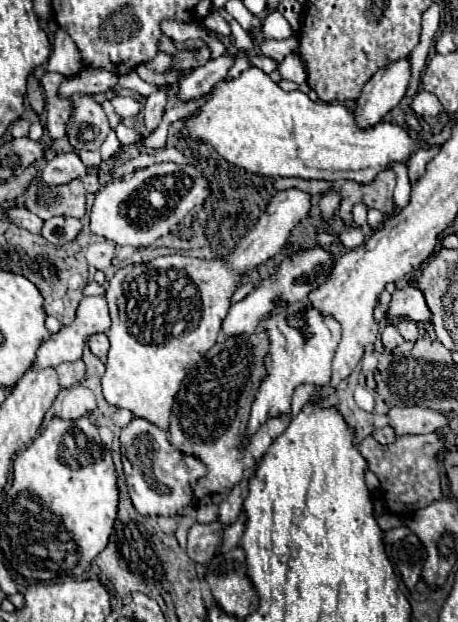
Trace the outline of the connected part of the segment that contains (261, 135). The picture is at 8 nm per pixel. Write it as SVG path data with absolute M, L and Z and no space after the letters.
M255 66L241 72L241 76L235 80L217 82L211 98L195 116L187 118L181 132L189 134L193 140L211 144L229 164L271 178L295 176L305 180L353 180L359 184L367 184L375 180L375 174L387 170L393 162L407 162L415 150L415 140L407 134L405 128L387 120L381 120L375 126L361 128L357 126L351 108L339 102L311 102L309 96L301 90L285 92L263 70Z

